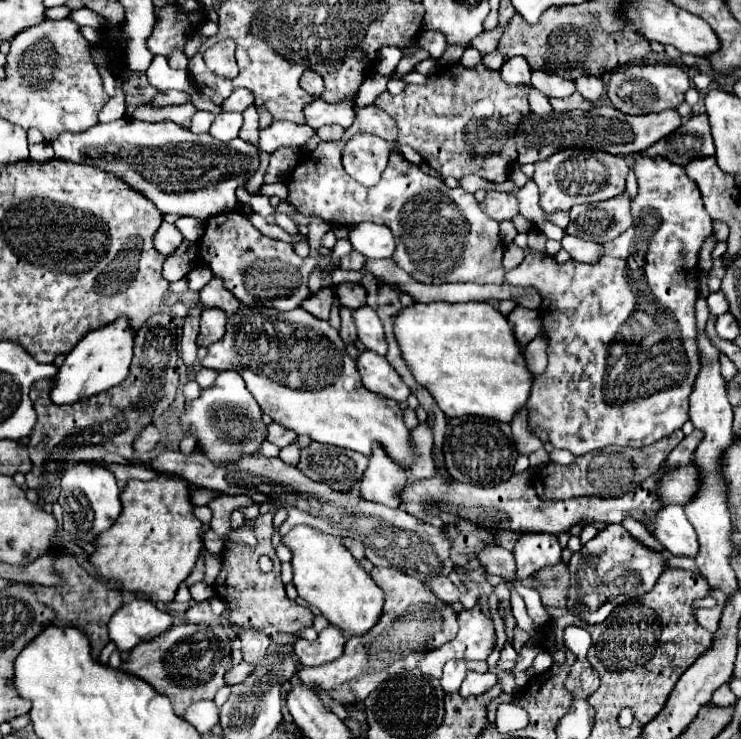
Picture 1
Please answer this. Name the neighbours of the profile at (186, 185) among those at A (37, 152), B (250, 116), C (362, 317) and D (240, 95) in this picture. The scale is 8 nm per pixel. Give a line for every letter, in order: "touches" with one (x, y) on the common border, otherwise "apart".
A: touches (52, 150)
B: touches (247, 141)
C: apart
D: apart

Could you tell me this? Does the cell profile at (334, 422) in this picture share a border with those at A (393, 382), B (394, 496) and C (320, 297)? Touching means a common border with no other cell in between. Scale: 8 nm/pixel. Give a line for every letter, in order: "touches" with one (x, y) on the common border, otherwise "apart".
A: touches (371, 390)
B: touches (388, 454)
C: touches (312, 313)

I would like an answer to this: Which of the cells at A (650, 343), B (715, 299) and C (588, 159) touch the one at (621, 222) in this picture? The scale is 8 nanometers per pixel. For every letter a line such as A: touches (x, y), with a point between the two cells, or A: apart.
A: touches (627, 228)
B: apart
C: touches (597, 202)

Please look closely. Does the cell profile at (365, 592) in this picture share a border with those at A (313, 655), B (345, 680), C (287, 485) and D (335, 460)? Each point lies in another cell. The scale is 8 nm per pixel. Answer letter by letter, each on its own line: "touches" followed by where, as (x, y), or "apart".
A: touches (340, 630)
B: touches (382, 607)
C: touches (314, 528)
D: apart

